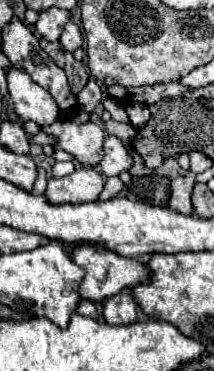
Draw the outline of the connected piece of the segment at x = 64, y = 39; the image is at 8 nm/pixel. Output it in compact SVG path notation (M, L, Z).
M68 21L62 35L60 35L60 43L66 51L74 51L78 47L82 47L82 31L74 21Z

